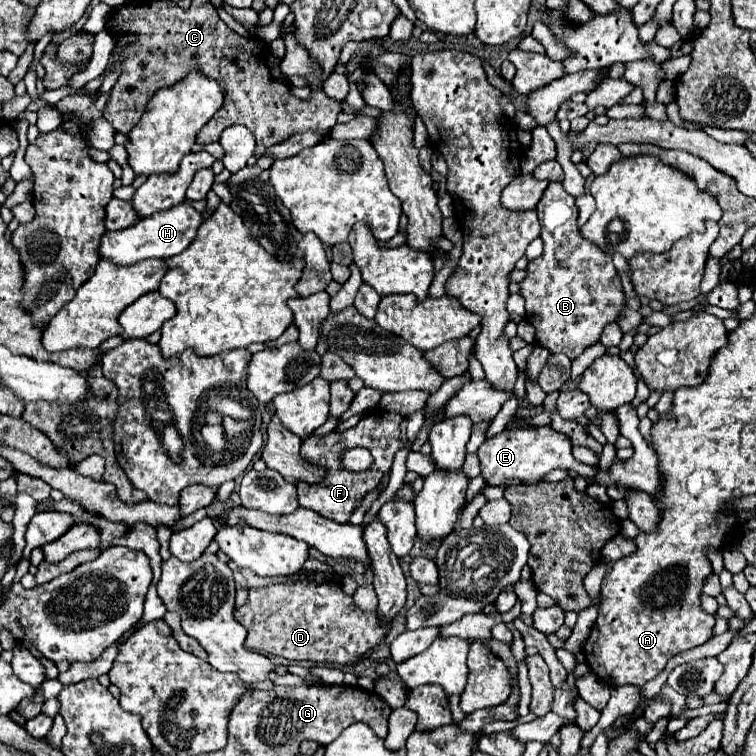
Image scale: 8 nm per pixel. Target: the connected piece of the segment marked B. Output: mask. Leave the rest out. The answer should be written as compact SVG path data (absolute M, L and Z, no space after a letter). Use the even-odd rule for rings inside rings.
M561 182L547 186L537 204L537 214L545 248L539 258L529 262L519 294L525 298L527 320L535 326L537 344L551 354L565 354L575 360L599 342L607 324L621 320L627 308L621 278L609 254L581 238L575 198L565 192Z

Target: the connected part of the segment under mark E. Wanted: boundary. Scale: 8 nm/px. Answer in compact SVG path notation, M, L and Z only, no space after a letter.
M539 426L539 428L525 428L525 430L503 430L501 434L485 440L479 450L479 464L481 464L481 478L489 486L503 486L507 480L521 480L523 484L537 484L543 480L545 474L551 470L573 470L581 476L589 474L593 470L591 466L581 464L571 454L571 442L565 434L555 432L551 426Z

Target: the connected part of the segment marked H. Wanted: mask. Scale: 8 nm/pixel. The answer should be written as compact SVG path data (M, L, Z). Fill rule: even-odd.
M181 202L179 206L173 206L171 210L157 212L153 218L141 218L137 224L117 230L117 232L105 232L99 244L99 258L111 260L119 266L131 266L135 262L147 260L147 258L169 258L179 252L183 252L189 242L195 238L197 228L201 226L203 218L197 210L193 210L187 202Z

